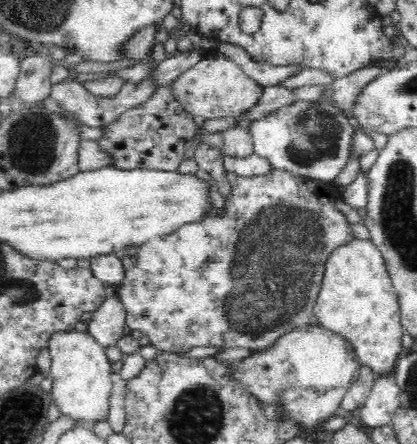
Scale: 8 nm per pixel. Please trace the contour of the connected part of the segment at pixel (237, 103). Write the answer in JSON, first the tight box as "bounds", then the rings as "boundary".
{"bounds":[169,52,263,117],"boundary":[[[206,52],[188,71],[169,86],[177,94],[177,98],[185,104],[185,108],[193,115],[206,117],[228,116],[239,113],[252,106],[261,95],[263,89],[257,86],[242,69],[220,53]]]}

